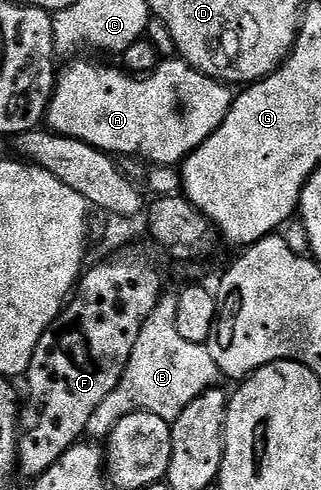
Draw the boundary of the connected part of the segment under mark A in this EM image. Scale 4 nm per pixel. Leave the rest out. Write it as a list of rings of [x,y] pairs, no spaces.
[[[86,58],[71,59],[67,63],[70,65],[57,73],[45,123],[49,131],[88,142],[88,146],[109,152],[115,158],[139,156],[142,160],[151,160],[149,163],[154,166],[181,165],[219,128],[230,109],[231,89],[212,76],[200,74],[200,70],[181,58],[163,59],[155,72],[141,78],[130,75],[118,66],[105,68],[102,64],[82,59]]]

